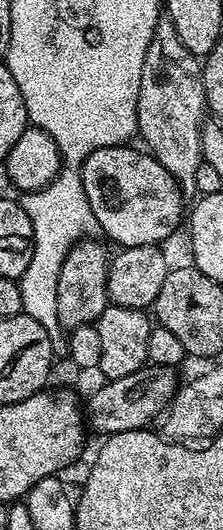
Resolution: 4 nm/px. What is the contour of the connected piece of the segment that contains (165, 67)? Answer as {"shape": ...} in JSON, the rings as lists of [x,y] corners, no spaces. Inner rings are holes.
{"shape":[[[161,17],[160,23],[154,28],[154,36],[150,36],[150,48],[146,48],[146,60],[142,60],[142,80],[140,81],[140,95],[138,96],[138,116],[136,128],[138,138],[149,154],[152,154],[166,168],[166,172],[179,184],[185,195],[196,194],[194,175],[198,173],[200,156],[200,129],[206,121],[206,103],[204,100],[204,68],[201,59],[182,44],[174,24],[170,24],[168,17]]]}

